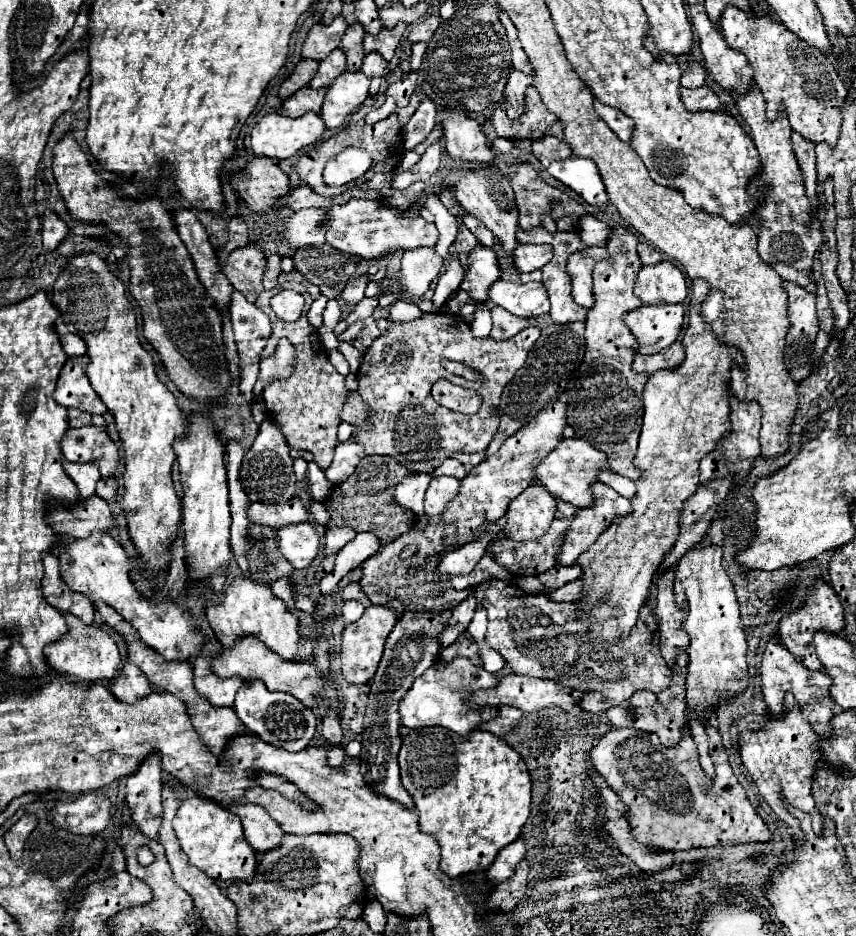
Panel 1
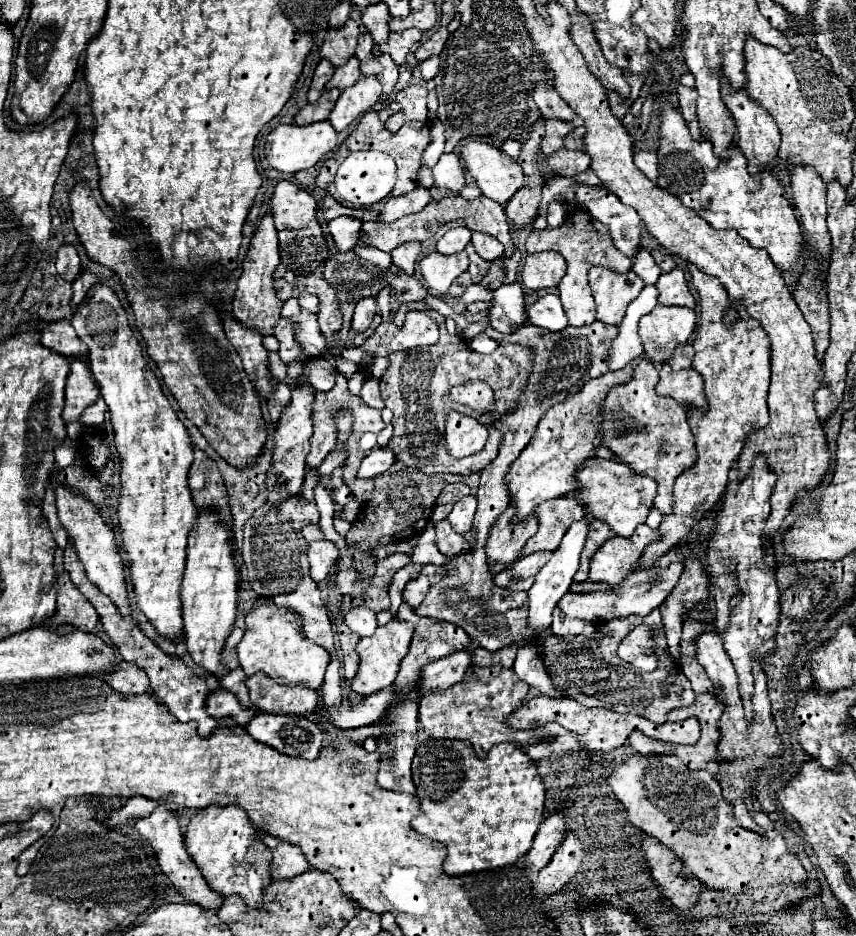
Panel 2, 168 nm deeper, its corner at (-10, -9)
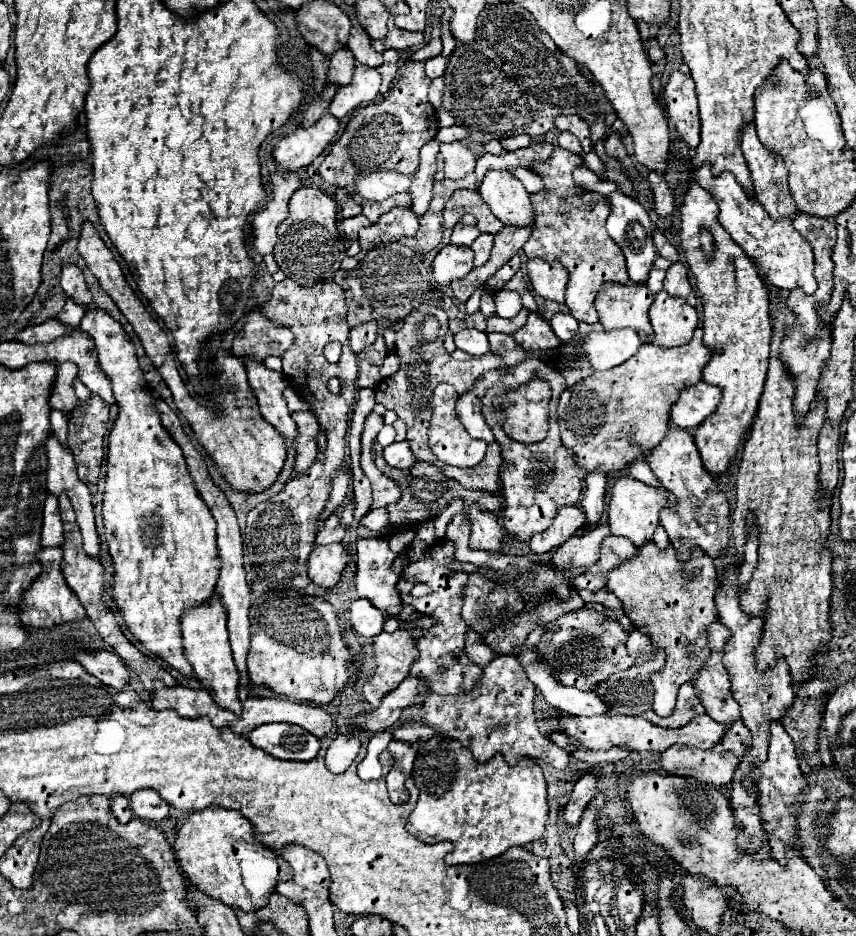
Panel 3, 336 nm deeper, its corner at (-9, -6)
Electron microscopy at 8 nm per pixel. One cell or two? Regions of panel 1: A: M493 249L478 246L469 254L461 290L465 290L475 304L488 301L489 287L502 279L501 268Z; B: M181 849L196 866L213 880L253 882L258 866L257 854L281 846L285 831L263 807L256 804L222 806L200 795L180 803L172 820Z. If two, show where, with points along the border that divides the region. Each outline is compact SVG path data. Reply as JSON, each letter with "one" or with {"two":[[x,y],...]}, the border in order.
{"A":"one","B":{"two":[[227,807],[239,818],[244,839],[255,853]]}}

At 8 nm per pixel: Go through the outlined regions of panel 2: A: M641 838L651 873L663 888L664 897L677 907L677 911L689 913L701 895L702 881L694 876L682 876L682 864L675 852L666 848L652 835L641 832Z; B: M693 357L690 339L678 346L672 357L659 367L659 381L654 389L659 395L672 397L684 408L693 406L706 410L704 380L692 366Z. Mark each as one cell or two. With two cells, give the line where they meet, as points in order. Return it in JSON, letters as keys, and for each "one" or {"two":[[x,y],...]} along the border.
{"A":"one","B":{"two":[[666,362],[675,370],[692,366]]}}

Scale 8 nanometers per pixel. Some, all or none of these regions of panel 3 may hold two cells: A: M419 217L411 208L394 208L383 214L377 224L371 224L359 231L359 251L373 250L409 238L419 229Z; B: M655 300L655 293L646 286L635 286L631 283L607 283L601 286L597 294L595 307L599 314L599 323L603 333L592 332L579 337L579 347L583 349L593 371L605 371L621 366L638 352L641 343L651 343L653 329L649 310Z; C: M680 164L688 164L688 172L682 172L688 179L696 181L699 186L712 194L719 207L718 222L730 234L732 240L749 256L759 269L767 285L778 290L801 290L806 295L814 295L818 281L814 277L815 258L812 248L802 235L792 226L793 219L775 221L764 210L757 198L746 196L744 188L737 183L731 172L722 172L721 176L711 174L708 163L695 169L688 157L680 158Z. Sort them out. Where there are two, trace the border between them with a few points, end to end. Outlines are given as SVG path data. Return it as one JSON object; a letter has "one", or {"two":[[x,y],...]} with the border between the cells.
{"A":"one","B":{"two":[[603,331],[630,328],[641,342]]},"C":"one"}

